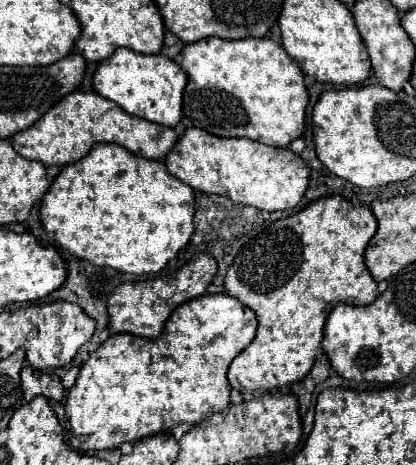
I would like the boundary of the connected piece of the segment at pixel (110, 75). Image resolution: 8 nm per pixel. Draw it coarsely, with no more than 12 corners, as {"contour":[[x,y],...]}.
{"contour":[[117,48],[97,94],[171,128],[187,74],[161,54]]}

